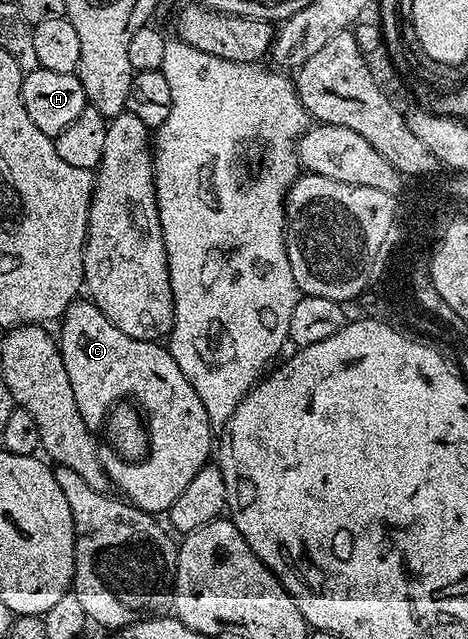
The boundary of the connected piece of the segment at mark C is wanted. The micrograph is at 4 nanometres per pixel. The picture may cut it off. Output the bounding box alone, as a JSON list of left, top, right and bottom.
[58,298,214,514]

